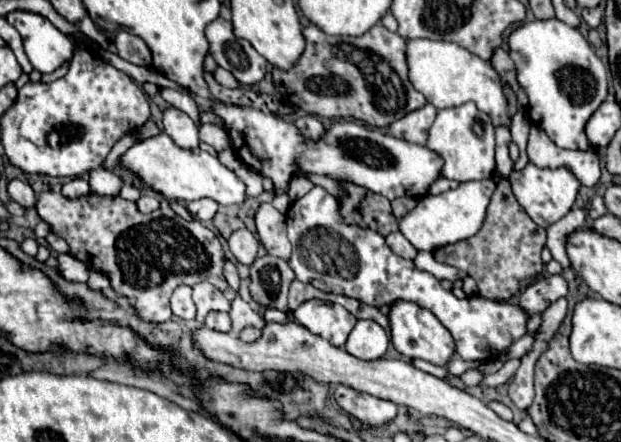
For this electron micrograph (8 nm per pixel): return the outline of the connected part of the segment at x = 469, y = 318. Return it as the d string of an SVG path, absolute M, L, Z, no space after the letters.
M313 187L305 197L301 197L299 201L295 201L289 211L287 211L287 235L289 241L293 245L293 253L289 259L289 265L295 273L297 281L307 281L307 283L319 283L317 289L321 291L329 291L329 293L341 293L347 297L353 297L361 303L373 305L373 307L381 307L381 305L389 305L397 299L405 299L405 301L415 301L419 307L429 309L443 327L447 327L447 331L453 335L455 341L455 353L465 359L465 361L491 361L491 359L499 359L499 355L517 339L521 339L527 333L527 321L529 321L529 313L525 309L521 309L515 301L489 301L483 299L479 295L475 297L455 297L451 291L445 291L441 287L441 283L431 277L429 273L423 273L415 267L413 261L403 259L399 255L395 255L391 251L391 247L385 243L385 237L375 233L373 229L363 229L359 225L347 225L339 213L339 201L329 195L323 187Z

